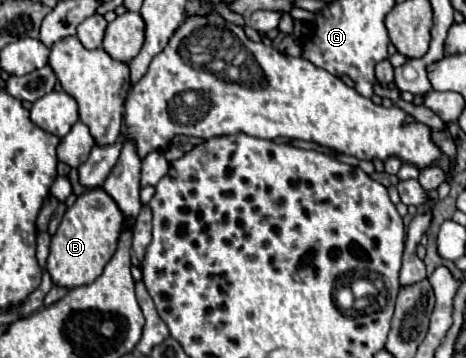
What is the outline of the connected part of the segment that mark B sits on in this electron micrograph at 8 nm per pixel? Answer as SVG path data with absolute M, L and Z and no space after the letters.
M92 188L82 196L78 196L76 202L66 210L50 242L46 270L50 272L52 282L64 288L76 288L94 282L94 278L102 274L106 262L112 258L118 246L122 224L124 224L122 210L118 210L118 204L102 188Z

